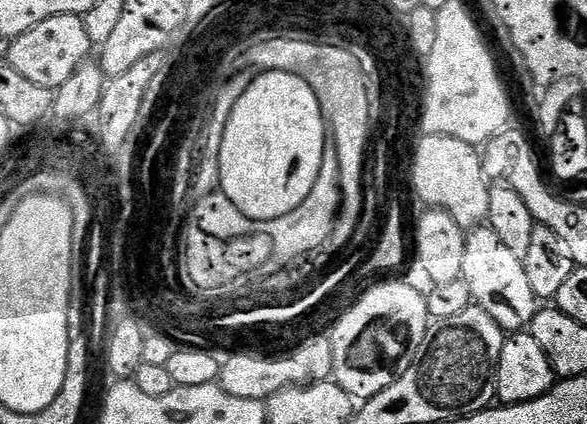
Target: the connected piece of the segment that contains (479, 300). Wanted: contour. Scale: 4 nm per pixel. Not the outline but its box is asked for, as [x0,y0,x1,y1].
[462,227,540,335]

